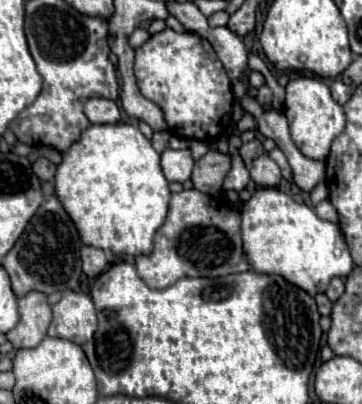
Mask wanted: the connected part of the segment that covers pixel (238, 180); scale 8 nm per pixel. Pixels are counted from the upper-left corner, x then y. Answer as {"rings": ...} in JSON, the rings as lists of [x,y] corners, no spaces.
{"rings":[[[234,163],[232,171],[226,175],[224,179],[224,189],[234,189],[234,191],[242,191],[248,185],[250,177],[248,177],[248,169],[244,163]]]}

